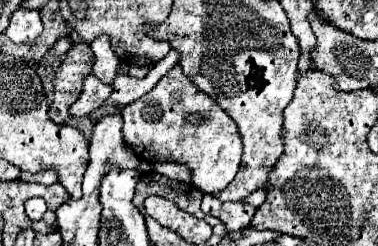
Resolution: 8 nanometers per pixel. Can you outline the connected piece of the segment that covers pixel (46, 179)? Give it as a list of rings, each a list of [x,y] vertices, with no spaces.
[[[48,169],[48,171],[38,171],[38,173],[24,173],[24,181],[34,181],[34,183],[42,183],[42,185],[50,185],[50,183],[56,183],[58,181],[58,175]]]

